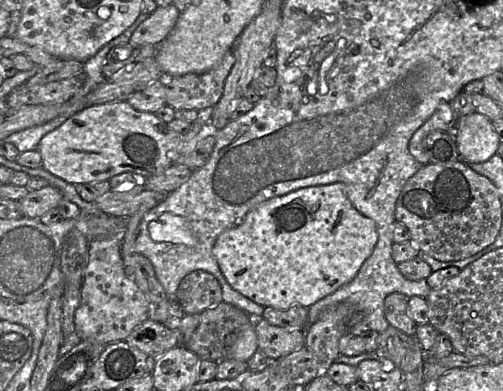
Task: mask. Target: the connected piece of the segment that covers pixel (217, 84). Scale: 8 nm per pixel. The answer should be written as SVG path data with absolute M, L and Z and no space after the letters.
M232 46L220 63L208 72L167 77L164 79L167 105L175 110L202 111L212 108L220 100L225 80L235 60Z

